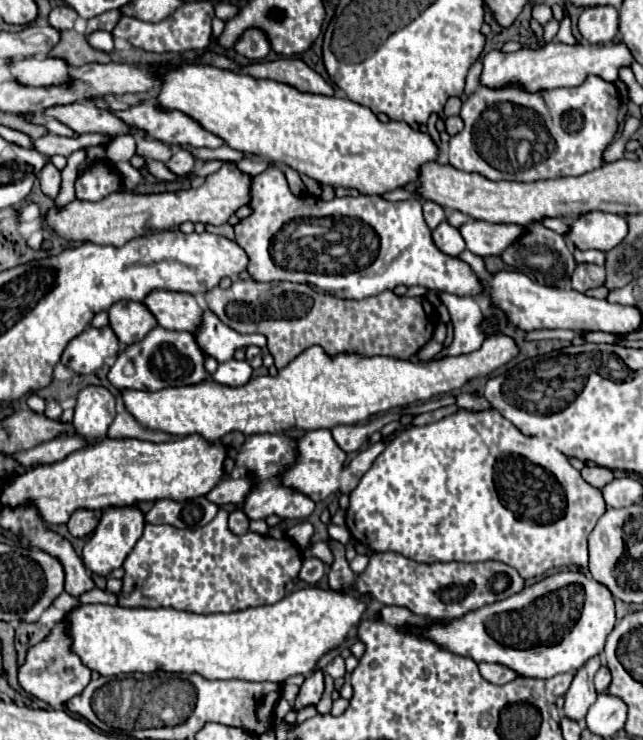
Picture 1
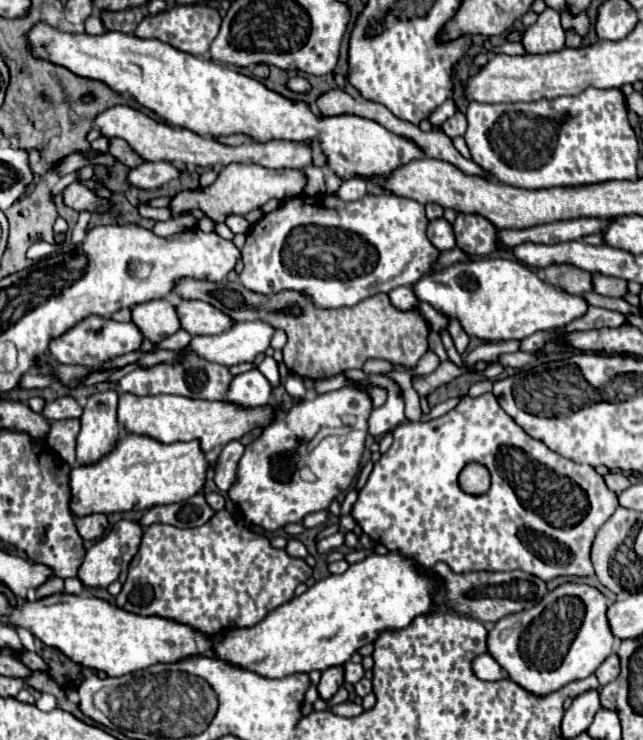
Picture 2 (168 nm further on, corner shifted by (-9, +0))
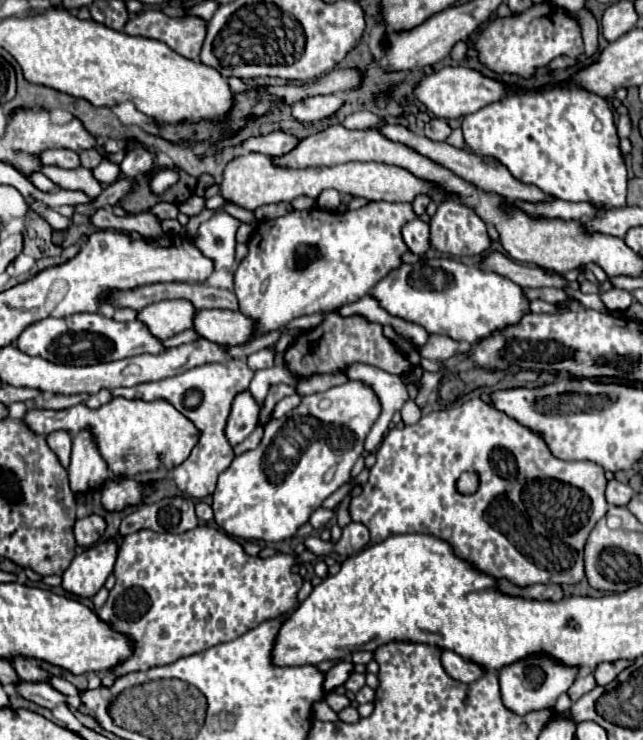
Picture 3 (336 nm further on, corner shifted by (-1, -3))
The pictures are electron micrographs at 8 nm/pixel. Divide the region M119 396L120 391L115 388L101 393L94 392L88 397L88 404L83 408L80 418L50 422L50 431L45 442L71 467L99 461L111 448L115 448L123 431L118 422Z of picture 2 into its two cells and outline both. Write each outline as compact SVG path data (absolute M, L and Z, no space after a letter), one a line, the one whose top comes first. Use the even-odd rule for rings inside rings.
M110 388L88 397L88 404L79 418L81 428L75 447L78 465L99 461L115 448L123 431L118 422L119 396L118 389Z
M79 418L64 419L50 422L50 431L45 442L58 453L71 467L77 466L75 447L80 433Z

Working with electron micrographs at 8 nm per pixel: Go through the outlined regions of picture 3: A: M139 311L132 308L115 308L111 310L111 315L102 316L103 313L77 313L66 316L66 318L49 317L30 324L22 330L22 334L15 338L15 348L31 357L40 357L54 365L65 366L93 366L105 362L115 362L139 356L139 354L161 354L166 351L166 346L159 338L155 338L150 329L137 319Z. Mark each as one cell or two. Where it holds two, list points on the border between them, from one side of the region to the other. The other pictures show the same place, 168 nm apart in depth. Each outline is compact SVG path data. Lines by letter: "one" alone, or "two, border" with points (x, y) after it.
A: two, border (110, 315), (120, 321), (136, 319)

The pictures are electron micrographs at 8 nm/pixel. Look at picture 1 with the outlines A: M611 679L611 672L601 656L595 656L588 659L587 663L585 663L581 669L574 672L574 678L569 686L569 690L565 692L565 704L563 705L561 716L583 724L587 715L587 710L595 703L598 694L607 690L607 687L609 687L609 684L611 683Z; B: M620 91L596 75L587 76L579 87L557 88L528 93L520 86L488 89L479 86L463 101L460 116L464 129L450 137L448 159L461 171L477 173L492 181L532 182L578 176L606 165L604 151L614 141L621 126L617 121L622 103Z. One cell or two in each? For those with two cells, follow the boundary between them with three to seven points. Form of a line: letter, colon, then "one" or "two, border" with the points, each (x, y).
A: two, border (601, 659), (593, 676), (593, 685), (598, 693)
B: one

